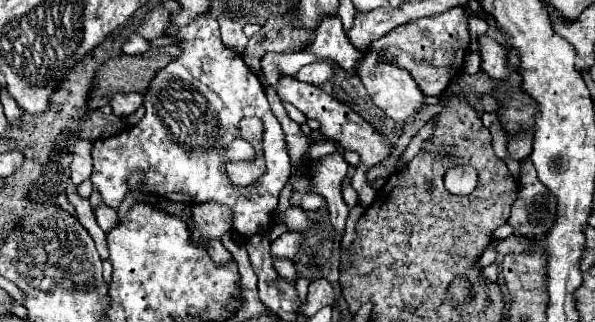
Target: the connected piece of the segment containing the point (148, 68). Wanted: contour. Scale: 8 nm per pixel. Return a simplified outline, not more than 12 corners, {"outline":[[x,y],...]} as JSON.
{"outline":[[178,46],[108,60],[96,76],[90,108],[118,92],[144,92]]}

